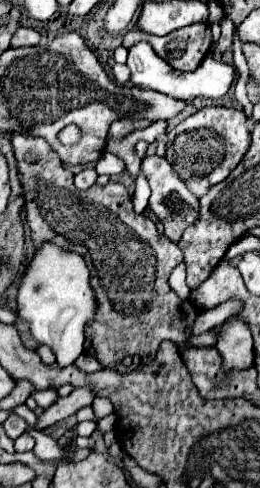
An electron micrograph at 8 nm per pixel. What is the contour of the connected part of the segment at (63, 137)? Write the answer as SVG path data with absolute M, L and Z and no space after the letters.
M70 124L58 134L58 140L64 144L64 146L74 146L76 142L80 142L80 130L78 130L78 126L74 124Z

